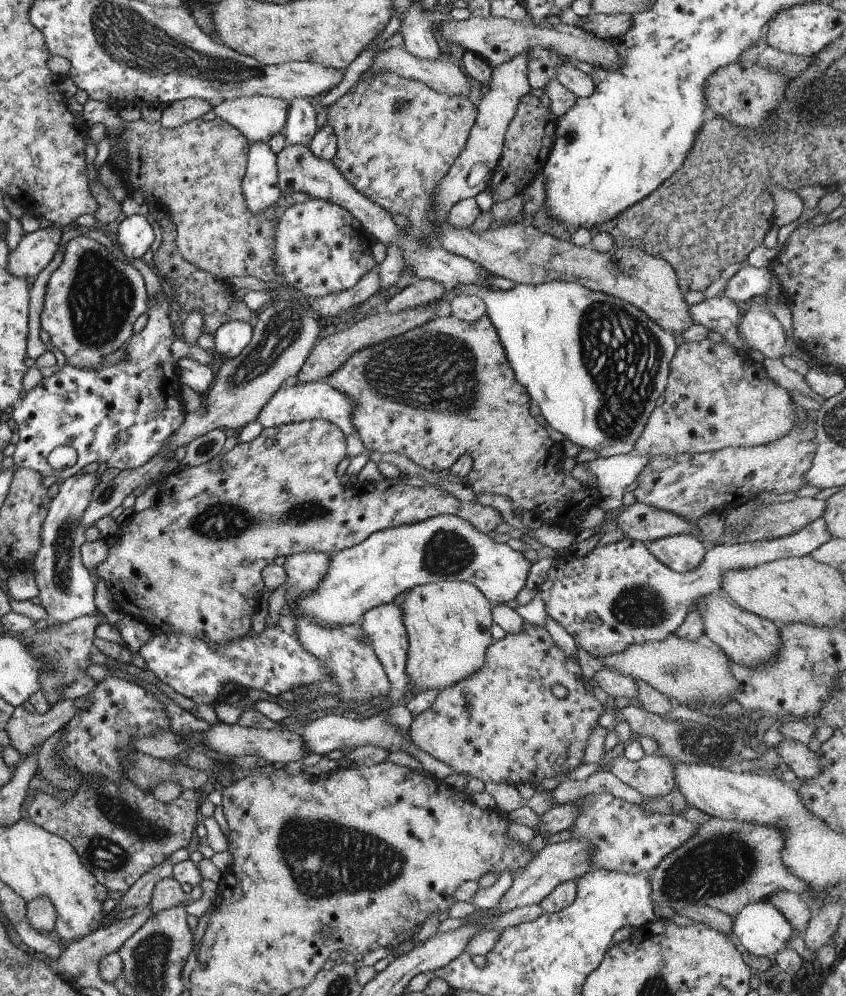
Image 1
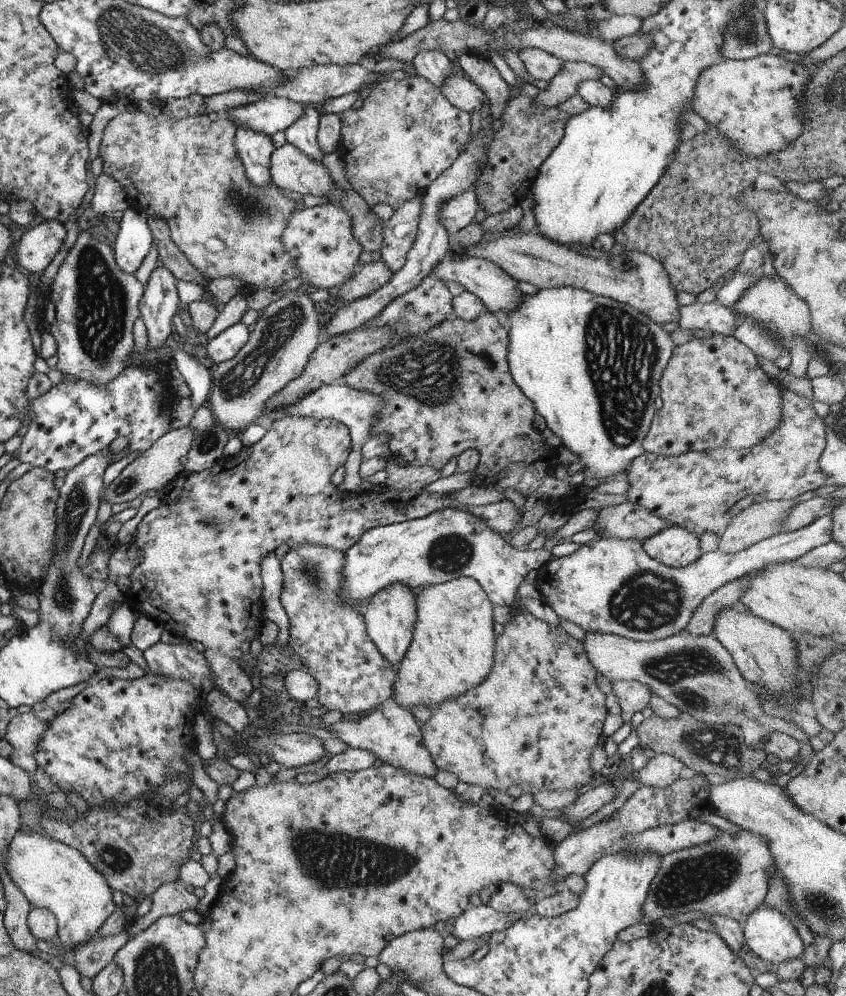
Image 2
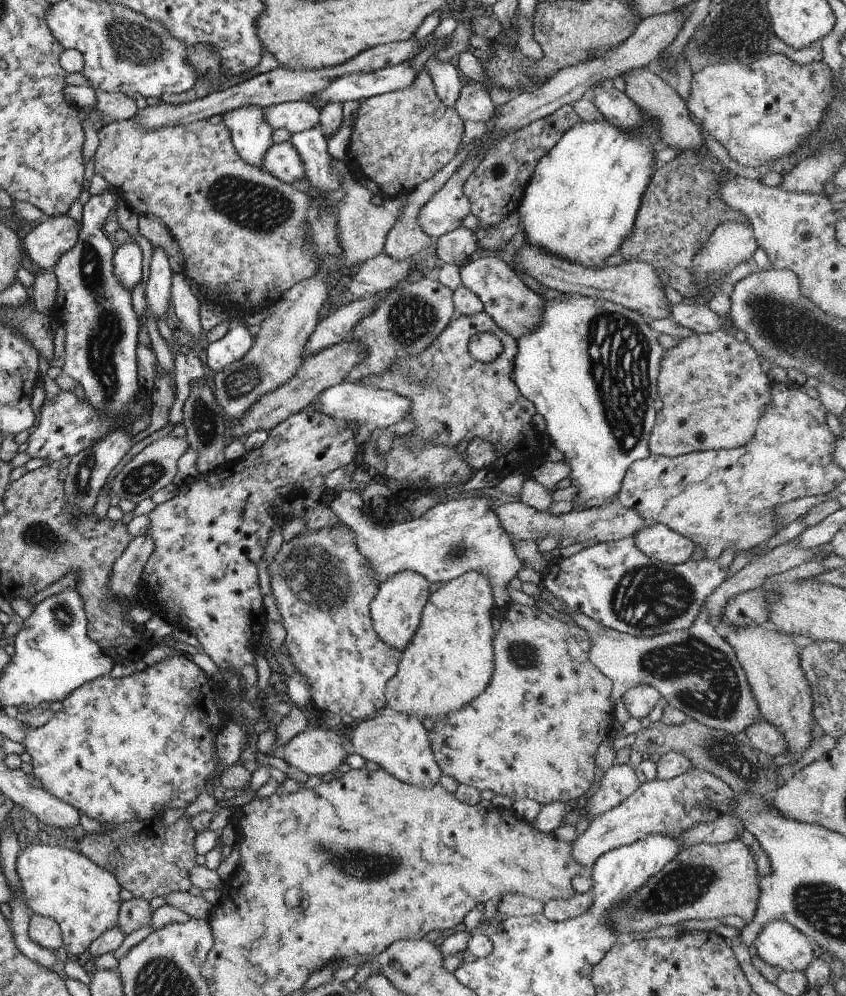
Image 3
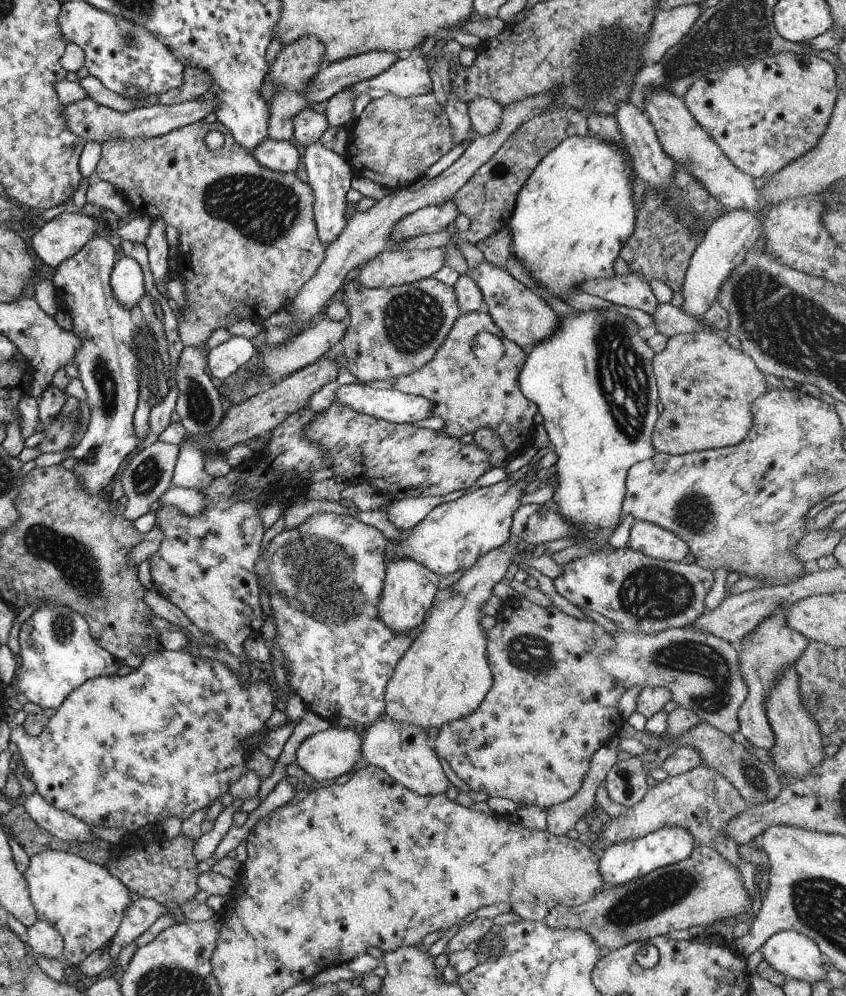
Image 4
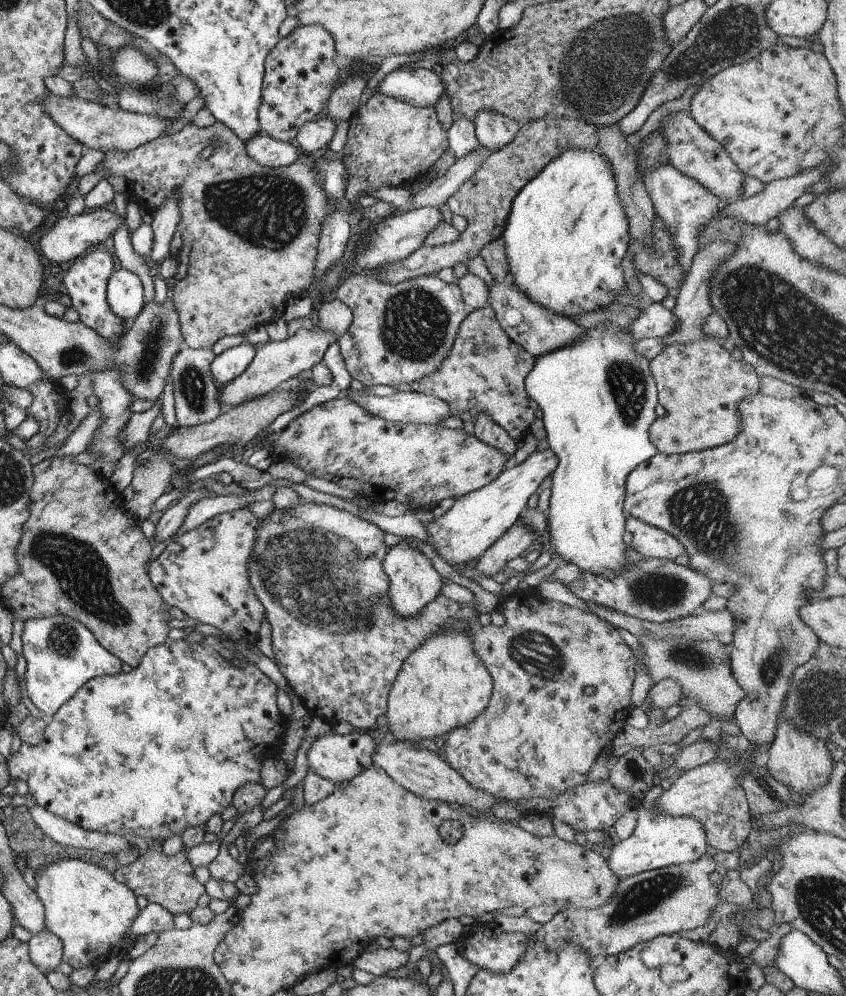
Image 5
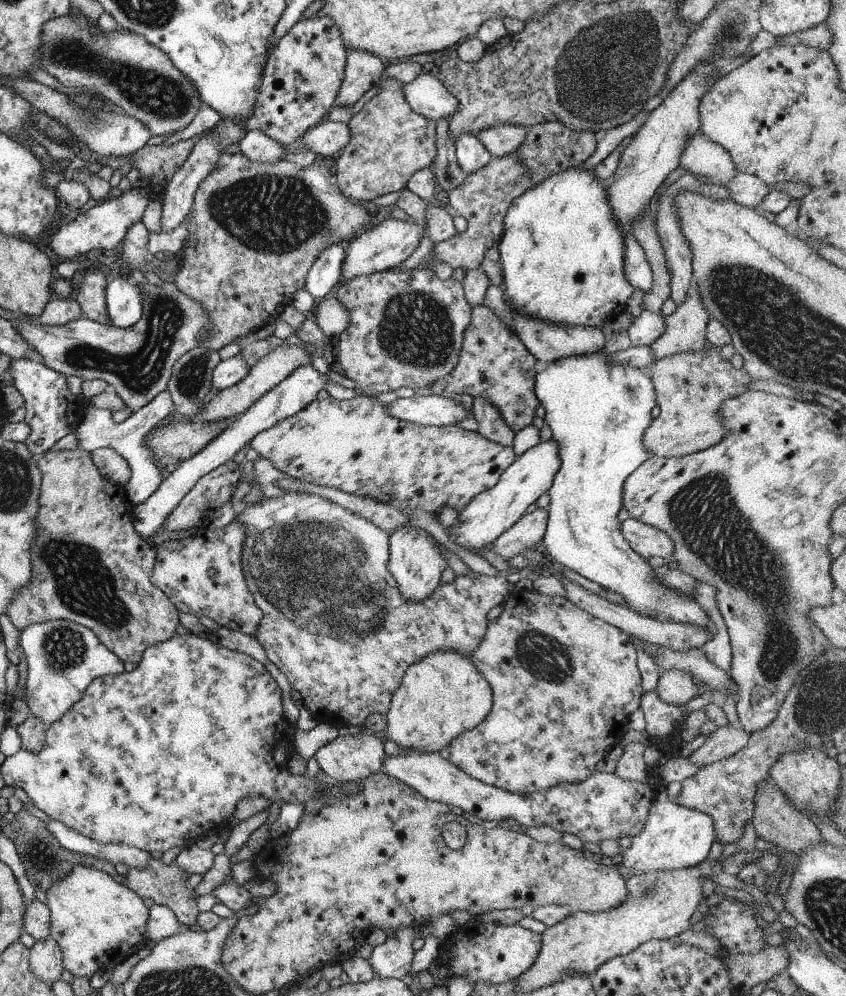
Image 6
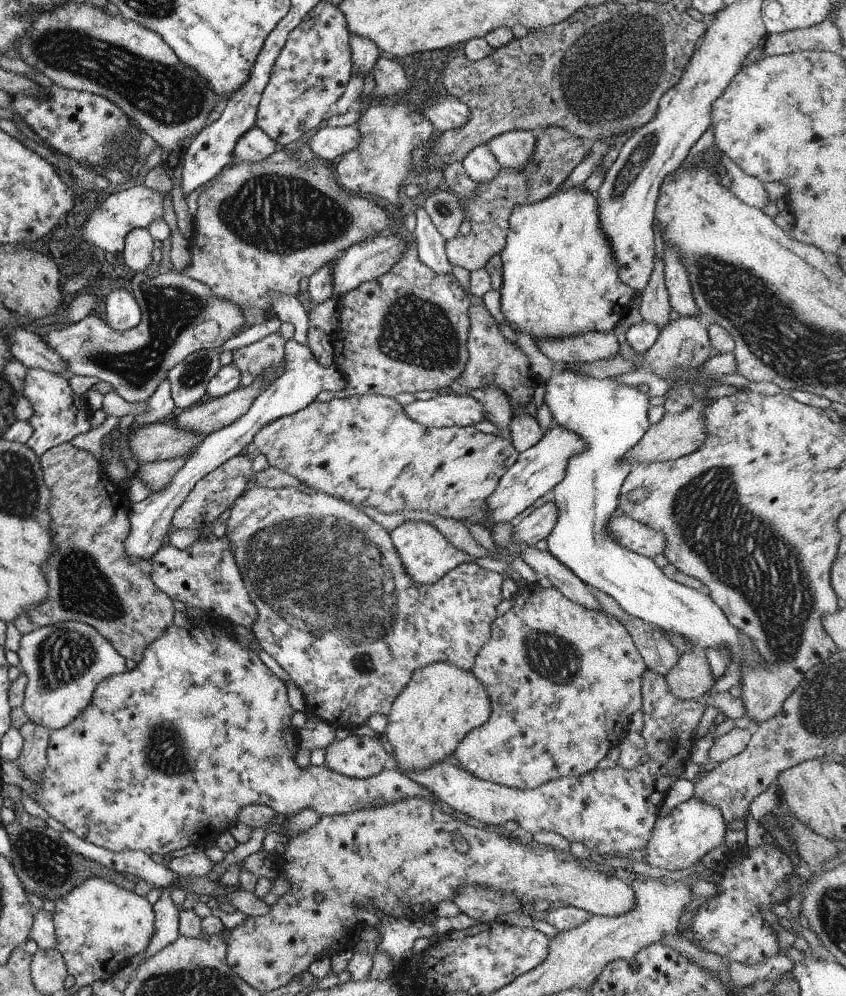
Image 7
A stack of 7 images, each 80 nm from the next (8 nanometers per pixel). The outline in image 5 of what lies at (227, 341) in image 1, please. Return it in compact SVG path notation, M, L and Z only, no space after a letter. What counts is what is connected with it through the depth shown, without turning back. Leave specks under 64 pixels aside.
M247 342L215 355L210 364L210 373L218 387L237 378L254 357L254 348Z

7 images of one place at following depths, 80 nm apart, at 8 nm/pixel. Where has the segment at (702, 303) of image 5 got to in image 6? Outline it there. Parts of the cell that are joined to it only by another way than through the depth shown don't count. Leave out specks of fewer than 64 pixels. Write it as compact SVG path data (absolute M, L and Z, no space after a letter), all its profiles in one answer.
M691 284L686 301L664 318L664 331L650 344L652 362L677 353L693 353L705 348L709 316L702 307L697 289Z

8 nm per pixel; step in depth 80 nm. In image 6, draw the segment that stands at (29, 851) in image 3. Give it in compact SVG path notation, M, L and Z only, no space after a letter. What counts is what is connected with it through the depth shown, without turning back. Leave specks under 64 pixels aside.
M77 866L65 878L55 882L47 890L46 899L49 911L49 934L60 950L62 965L72 976L85 976L90 979L99 972L111 972L125 956L137 952L147 941L145 925L148 908L135 892L125 885L114 882L110 876L91 867Z

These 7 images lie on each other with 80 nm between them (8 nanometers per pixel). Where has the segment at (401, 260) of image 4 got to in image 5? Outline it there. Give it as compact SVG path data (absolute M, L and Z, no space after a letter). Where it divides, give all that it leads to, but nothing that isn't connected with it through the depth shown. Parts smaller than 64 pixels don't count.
M539 119L520 125L514 139L498 151L489 152L477 170L446 200L445 203L453 209L454 214L461 213L467 217L467 225L459 236L453 242L439 246L420 245L402 261L388 267L380 267L382 274L376 277L386 283L398 283L411 277L435 275L441 268L451 268L457 263L466 265L469 258L477 256L489 241L502 236L513 197L527 181L545 168L547 162L568 149L596 150L597 141L596 127L577 119Z

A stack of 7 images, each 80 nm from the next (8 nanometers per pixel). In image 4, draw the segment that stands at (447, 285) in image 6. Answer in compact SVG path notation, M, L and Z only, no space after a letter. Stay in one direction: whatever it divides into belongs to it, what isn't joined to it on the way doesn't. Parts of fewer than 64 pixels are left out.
M427 277L412 283L396 287L369 288L354 279L347 281L342 291L342 302L348 310L344 335L338 342L338 348L345 358L349 374L365 385L372 380L390 382L411 374L427 364L460 315L456 303L456 294L452 286L445 285L433 277Z

